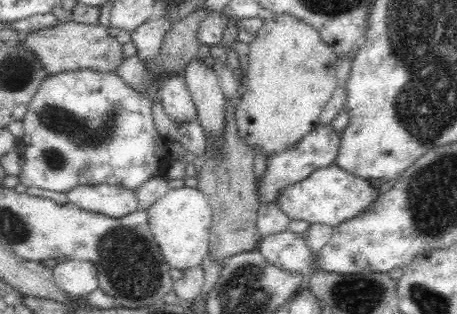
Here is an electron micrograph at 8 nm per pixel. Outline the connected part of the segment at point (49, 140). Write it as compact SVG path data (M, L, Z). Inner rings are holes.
M91 69L70 70L46 77L37 93L32 97L28 105L26 114L23 116L23 135L22 145L23 165L18 173L19 182L27 188L36 187L44 190L54 190L54 192L65 192L72 190L75 186L90 185L96 186L101 184L110 184L112 186L123 186L128 190L136 190L141 184L144 184L152 177L164 177L167 174L169 161L169 148L166 144L166 138L161 136L155 128L153 121L153 102L148 98L146 93L138 92L128 86L116 73L99 72Z

